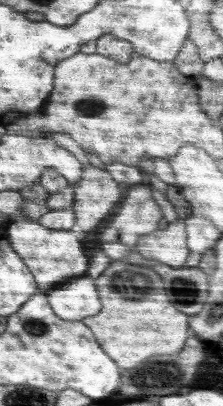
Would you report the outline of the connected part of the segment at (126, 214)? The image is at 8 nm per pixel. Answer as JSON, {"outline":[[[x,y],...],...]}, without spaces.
{"outline":[[[150,184],[130,185],[118,212],[107,221],[107,227],[98,236],[102,243],[121,242],[134,248],[139,236],[158,228],[162,217],[160,206],[152,198]]]}

